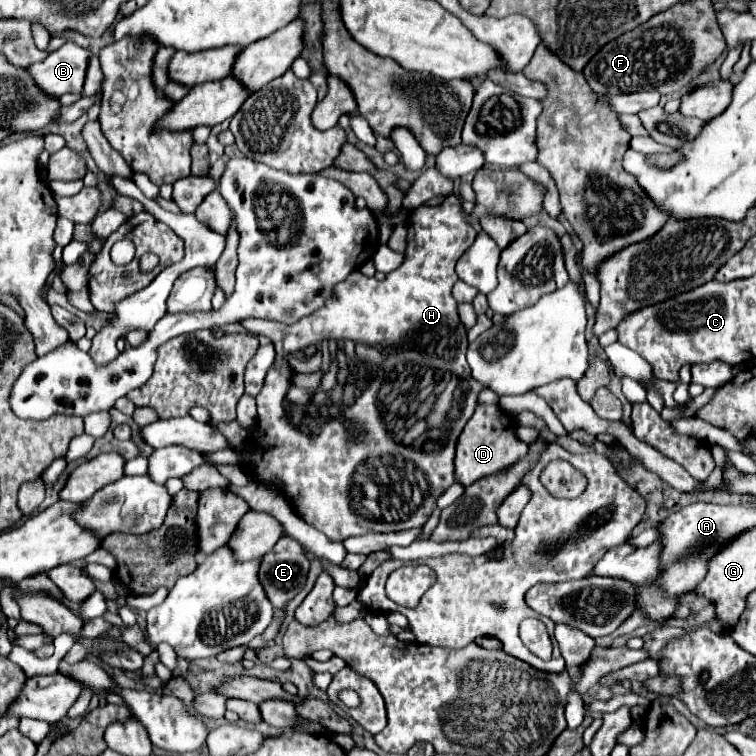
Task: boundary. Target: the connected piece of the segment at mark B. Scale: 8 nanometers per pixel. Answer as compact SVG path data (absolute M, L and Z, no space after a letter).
M64 43L52 51L44 61L26 67L38 89L48 97L62 97L64 93L82 93L90 53L76 43Z

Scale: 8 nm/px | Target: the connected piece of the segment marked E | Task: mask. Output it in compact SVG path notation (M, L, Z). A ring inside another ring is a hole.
M288 535L280 537L274 549L262 557L258 571L272 607L286 605L304 587L308 567L310 561L304 557L300 543Z

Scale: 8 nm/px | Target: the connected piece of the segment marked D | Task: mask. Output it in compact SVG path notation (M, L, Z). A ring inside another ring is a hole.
M478 403L474 415L470 417L470 421L466 423L464 431L456 441L456 459L454 459L456 483L468 487L482 477L498 475L516 465L518 461L522 461L526 457L526 451L528 445L522 443L514 433L514 419L506 415L498 405Z

